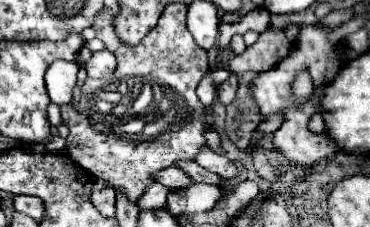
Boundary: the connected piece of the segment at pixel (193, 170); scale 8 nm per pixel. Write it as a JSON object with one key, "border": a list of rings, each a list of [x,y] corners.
{"border":[[[184,160],[184,162],[176,162],[178,168],[182,168],[194,182],[202,182],[202,184],[214,184],[214,186],[224,186],[224,180],[208,170],[204,170],[202,166],[198,166],[196,162]]]}

